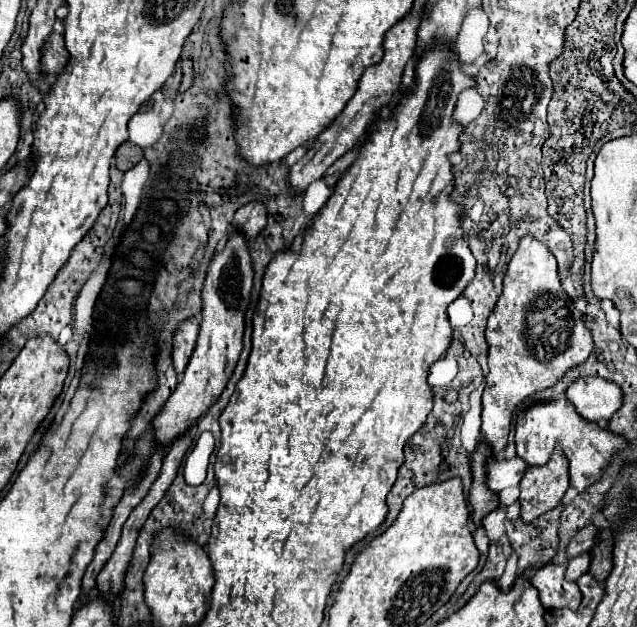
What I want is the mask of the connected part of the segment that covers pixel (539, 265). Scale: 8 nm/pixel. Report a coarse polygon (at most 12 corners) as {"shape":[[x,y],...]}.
{"shape":[[521,237],[487,319],[481,431],[583,363],[593,339],[553,253]]}

